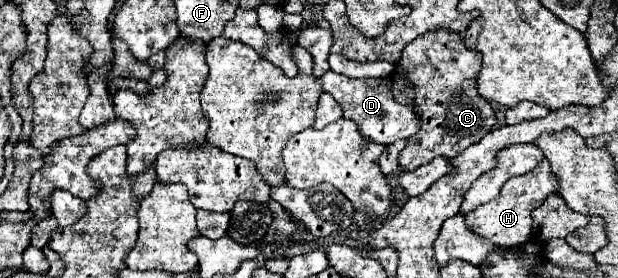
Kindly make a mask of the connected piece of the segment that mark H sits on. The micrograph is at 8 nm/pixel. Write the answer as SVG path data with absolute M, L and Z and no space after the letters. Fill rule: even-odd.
M542 160L528 174L510 178L502 186L498 198L490 200L490 202L478 206L476 210L472 210L470 214L466 214L466 226L470 230L474 230L476 234L480 234L482 238L486 238L492 244L502 246L502 248L512 248L512 246L526 244L530 240L530 234L532 234L532 216L530 216L530 212L534 208L538 208L538 204L542 204L550 194L556 194L558 190L560 190L560 184L556 180L556 174L550 170L550 162Z

